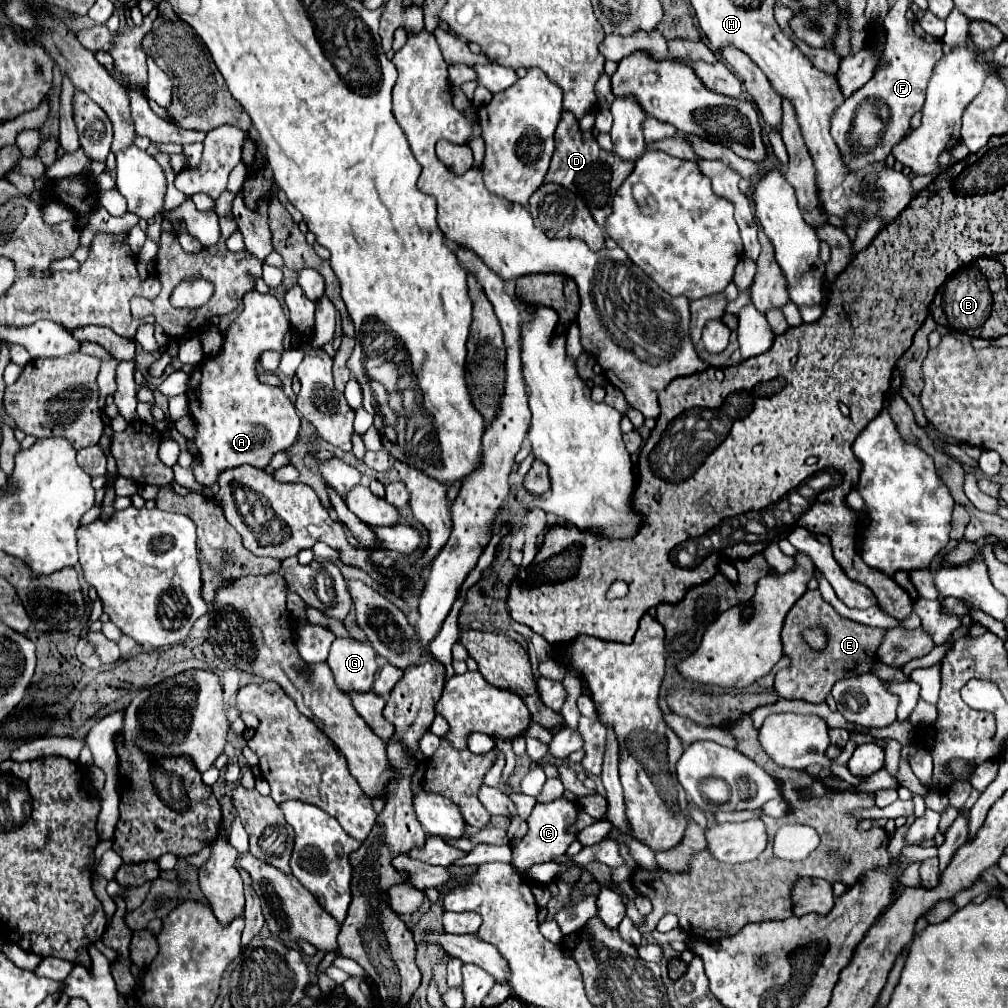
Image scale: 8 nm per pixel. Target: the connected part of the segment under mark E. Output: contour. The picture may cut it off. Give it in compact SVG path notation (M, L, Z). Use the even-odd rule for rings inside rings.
M818 589L806 591L806 595L802 595L794 603L794 607L790 609L784 621L782 645L784 645L784 653L792 659L792 663L788 669L776 673L774 689L784 699L804 699L810 703L822 703L826 695L832 691L832 685L836 685L836 681L872 671L878 659L876 649L880 647L886 633L888 629L870 627L870 625L862 625L846 617L840 617L834 611L834 607L822 599ZM804 629L824 629L828 637L828 645L822 651L816 651L810 645L806 645L802 637Z

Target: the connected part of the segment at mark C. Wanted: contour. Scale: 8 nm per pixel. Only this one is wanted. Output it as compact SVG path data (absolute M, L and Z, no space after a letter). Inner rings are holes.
M560 797L556 801L550 803L536 803L530 817L528 817L528 833L512 847L512 869L516 875L522 877L522 881L534 881L530 877L530 867L538 865L538 863L550 863L556 861L556 857L564 855L566 849L570 847L572 841L576 841L576 833L572 833L570 829L574 827L578 817L578 805Z

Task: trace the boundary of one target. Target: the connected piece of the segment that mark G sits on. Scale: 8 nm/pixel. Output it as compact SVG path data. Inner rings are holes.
M336 639L326 661L334 673L336 685L344 693L366 693L378 671L372 645L356 639Z

